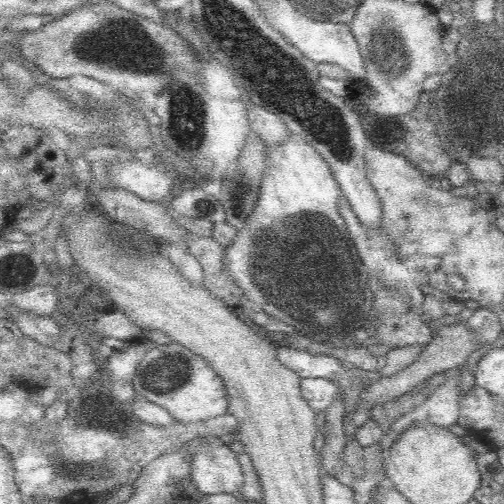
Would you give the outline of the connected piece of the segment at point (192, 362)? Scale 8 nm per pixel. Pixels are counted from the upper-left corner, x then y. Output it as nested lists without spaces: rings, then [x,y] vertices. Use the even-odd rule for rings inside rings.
[[[170,342],[164,346],[156,346],[146,352],[134,374],[134,390],[138,396],[148,398],[148,402],[162,406],[174,420],[178,422],[204,422],[216,416],[224,416],[230,410],[228,392],[224,380],[214,372],[214,368],[206,362],[206,358],[188,352],[188,348],[178,342]]]

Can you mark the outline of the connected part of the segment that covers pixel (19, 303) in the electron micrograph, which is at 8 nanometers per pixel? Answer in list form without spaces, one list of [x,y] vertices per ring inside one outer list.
[[[50,282],[34,286],[22,294],[10,296],[10,310],[18,308],[36,316],[54,316],[58,306],[62,306],[62,298]]]

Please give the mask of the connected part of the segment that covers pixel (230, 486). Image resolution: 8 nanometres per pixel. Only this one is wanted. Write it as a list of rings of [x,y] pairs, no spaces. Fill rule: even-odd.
[[[204,444],[194,454],[190,478],[204,496],[220,492],[240,496],[244,486],[244,470],[238,454],[228,444]]]

